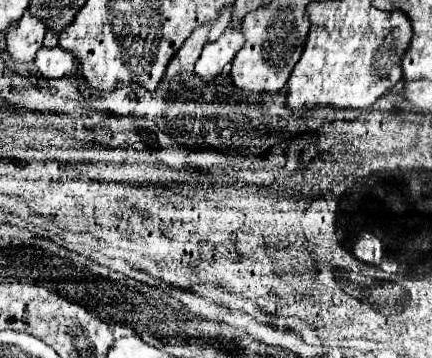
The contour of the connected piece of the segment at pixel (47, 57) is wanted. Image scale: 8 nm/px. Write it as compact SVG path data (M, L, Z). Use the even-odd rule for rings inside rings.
M60 45L56 47L42 47L34 59L36 69L44 77L62 77L78 73L80 65L76 63L76 57L72 51L64 51Z

